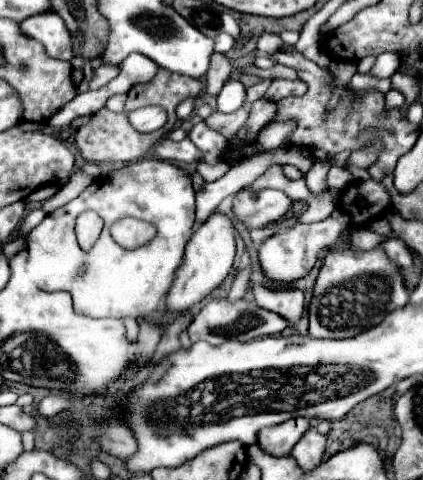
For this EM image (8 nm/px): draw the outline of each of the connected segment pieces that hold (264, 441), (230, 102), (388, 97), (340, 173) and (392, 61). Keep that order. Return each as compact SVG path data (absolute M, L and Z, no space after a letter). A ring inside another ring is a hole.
M288 420L276 428L266 428L258 436L258 444L272 456L288 456L300 436L310 428L310 420Z
M230 80L218 94L218 110L226 114L240 110L244 102L246 102L246 88L238 80Z
M390 90L385 94L385 108L389 111L394 108L400 108L404 104L404 96L398 90Z
M332 166L328 176L326 176L326 184L328 188L336 188L336 190L344 190L350 182L352 182L352 174L346 170L346 168L340 168L340 166Z
M384 52L378 56L374 68L370 70L372 76L378 76L378 78L386 78L386 76L392 76L396 70L398 70L398 64L400 64L400 56L396 52Z

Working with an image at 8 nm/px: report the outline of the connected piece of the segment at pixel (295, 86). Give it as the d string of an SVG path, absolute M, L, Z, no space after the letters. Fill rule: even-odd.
M278 78L278 80L272 82L272 86L268 88L264 98L276 102L276 100L280 100L284 96L302 96L306 90L308 90L308 86L300 78L298 80L282 80L282 78Z

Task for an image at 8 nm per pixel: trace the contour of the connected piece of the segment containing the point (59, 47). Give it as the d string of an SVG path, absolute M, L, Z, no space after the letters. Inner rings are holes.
M42 12L20 22L20 30L44 44L48 56L58 60L72 60L72 38L64 20L56 12Z

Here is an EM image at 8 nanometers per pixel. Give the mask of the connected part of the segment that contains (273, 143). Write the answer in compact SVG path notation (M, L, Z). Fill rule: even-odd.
M268 124L266 128L260 130L256 142L264 150L278 148L280 146L280 140L284 140L284 136L288 136L288 128L292 128L292 124Z

